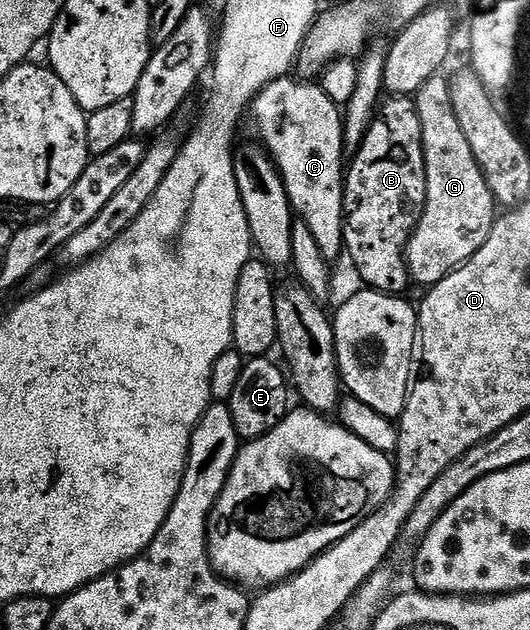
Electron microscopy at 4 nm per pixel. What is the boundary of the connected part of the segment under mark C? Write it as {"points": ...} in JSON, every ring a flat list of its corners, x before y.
{"points":[[286,78,262,89,251,103,252,112,253,124,261,135,260,143,281,177,289,207,299,217,308,239,314,240,317,232,310,232,313,224,305,224,309,221,309,208,325,208,321,200,333,200,333,196,345,200,343,164,341,168,345,149,342,109,327,98,320,83]]}

